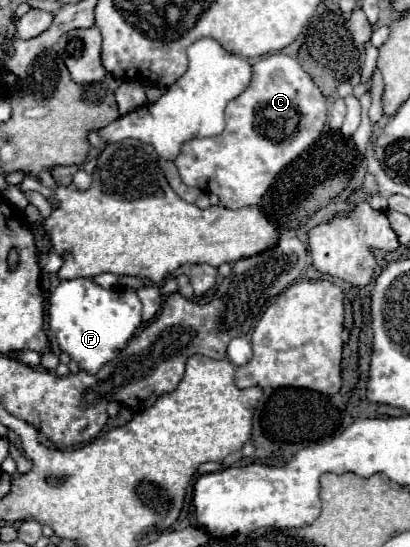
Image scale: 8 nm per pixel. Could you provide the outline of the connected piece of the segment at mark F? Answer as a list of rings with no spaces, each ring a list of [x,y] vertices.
[[[90,278],[62,280],[48,300],[48,324],[60,344],[60,350],[76,360],[80,370],[86,374],[96,374],[106,362],[112,362],[118,352],[128,346],[142,322],[142,302],[134,290],[106,290]]]

